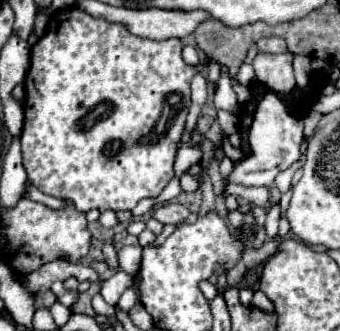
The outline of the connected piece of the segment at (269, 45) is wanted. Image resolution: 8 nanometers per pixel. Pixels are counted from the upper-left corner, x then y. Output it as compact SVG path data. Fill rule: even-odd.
M263 37L261 41L257 41L259 53L289 53L285 39L281 37Z

